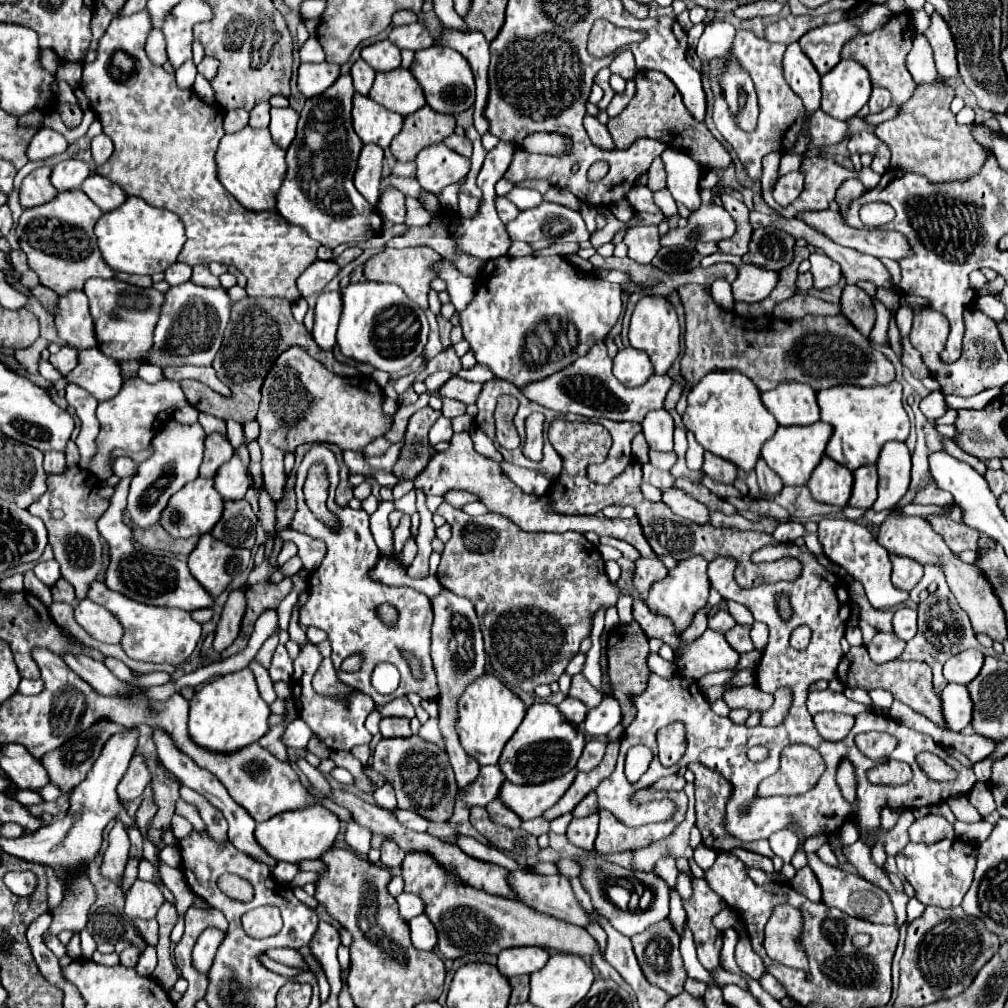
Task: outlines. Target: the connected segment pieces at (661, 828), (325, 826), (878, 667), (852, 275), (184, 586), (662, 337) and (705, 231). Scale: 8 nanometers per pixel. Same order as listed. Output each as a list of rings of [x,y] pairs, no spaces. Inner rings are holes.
[[[643,788],[637,792],[637,802],[649,802],[649,800],[659,800],[659,798],[671,798],[677,802],[677,812],[675,812],[675,818],[667,820],[667,822],[661,822],[661,824],[647,824],[647,826],[641,826],[641,828],[627,828],[625,824],[621,824],[611,812],[607,810],[599,810],[599,816],[601,816],[601,822],[599,822],[599,836],[595,840],[595,850],[599,854],[615,854],[615,852],[625,852],[625,850],[637,850],[637,848],[643,848],[643,846],[649,846],[651,842],[659,840],[659,838],[665,838],[669,836],[683,820],[685,820],[685,812],[687,812],[687,794],[681,790],[681,792],[669,792],[669,790],[653,790],[653,788]]]
[[[313,804],[299,810],[277,814],[275,818],[269,818],[267,822],[257,824],[255,838],[273,858],[295,864],[305,858],[321,858],[333,846],[335,836],[339,834],[339,828],[341,828],[341,822],[331,810],[327,810],[321,804]]]
[[[859,646],[859,648],[851,648],[849,654],[843,656],[843,660],[837,668],[837,678],[849,688],[865,688],[865,690],[883,688],[883,690],[889,690],[895,700],[901,700],[903,704],[911,706],[915,712],[927,716],[939,728],[947,728],[943,708],[941,708],[941,698],[933,690],[931,668],[923,662],[891,660],[891,662],[885,662],[885,664],[875,664],[875,662],[871,662],[871,658],[867,654],[867,648]]]
[[[751,212],[751,220],[749,220],[749,222],[751,222],[753,228],[759,228],[759,226],[777,226],[777,228],[781,228],[781,230],[787,230],[787,232],[789,232],[791,236],[795,236],[795,238],[805,238],[811,246],[823,250],[831,260],[835,260],[835,262],[841,266],[841,272],[843,272],[843,276],[847,278],[849,284],[857,284],[859,280],[863,280],[863,276],[867,276],[867,280],[871,280],[873,284],[877,284],[877,286],[885,286],[885,288],[891,288],[891,274],[889,274],[889,270],[885,268],[885,264],[883,264],[879,258],[869,256],[869,254],[859,254],[857,250],[851,250],[851,248],[839,246],[839,244],[831,242],[827,236],[823,236],[821,232],[813,230],[811,226],[807,226],[805,222],[797,220],[797,218],[787,220],[787,218],[783,218],[783,216],[769,216],[769,214],[761,214],[761,212]]]
[[[123,478],[119,486],[115,488],[115,494],[111,498],[111,506],[107,514],[99,520],[99,532],[109,544],[109,570],[105,576],[105,584],[115,590],[125,594],[131,600],[145,602],[145,604],[155,604],[155,606],[171,606],[171,608],[181,608],[187,612],[199,610],[199,608],[213,608],[213,596],[191,576],[189,568],[185,562],[177,558],[165,558],[165,556],[155,556],[155,554],[145,554],[141,550],[135,550],[133,540],[131,540],[131,530],[119,520],[125,504],[127,504],[127,492],[129,492],[129,482],[131,478]]]
[[[643,296],[631,316],[629,342],[637,350],[645,350],[655,366],[655,374],[667,374],[679,356],[679,320],[673,304],[663,296]]]
[[[703,188],[700,192],[701,208],[691,214],[687,228],[669,230],[661,238],[661,246],[679,246],[679,244],[699,244],[699,242],[719,242],[731,238],[737,230],[735,220],[723,206],[717,206],[711,198],[711,190]]]

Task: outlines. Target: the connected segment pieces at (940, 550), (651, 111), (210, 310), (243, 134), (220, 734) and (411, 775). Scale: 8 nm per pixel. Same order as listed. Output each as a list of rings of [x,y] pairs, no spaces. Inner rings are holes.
[[[891,512],[889,518],[881,524],[879,528],[879,544],[883,544],[883,548],[889,554],[899,554],[899,556],[907,556],[913,558],[917,562],[921,562],[923,566],[931,564],[931,566],[939,566],[945,574],[945,580],[951,588],[951,592],[955,594],[959,606],[969,614],[973,630],[979,634],[987,634],[993,640],[1003,642],[1007,638],[1007,626],[1005,626],[1005,612],[999,604],[999,598],[993,592],[993,586],[989,584],[989,580],[985,578],[983,570],[973,566],[973,564],[965,564],[959,560],[959,556],[955,556],[947,544],[943,542],[943,538],[939,534],[935,534],[931,530],[931,526],[927,526],[927,522],[923,522],[923,518],[905,518],[899,516],[899,512]]]
[[[639,70],[633,80],[637,84],[637,92],[633,100],[623,110],[623,114],[609,118],[609,124],[607,124],[617,148],[629,148],[639,138],[655,138],[665,142],[667,146],[673,146],[677,150],[691,154],[707,170],[723,170],[731,164],[729,152],[713,138],[713,134],[707,130],[703,122],[697,122],[687,112],[685,104],[681,102],[679,90],[663,72]]]
[[[193,282],[171,286],[165,294],[159,324],[155,328],[155,346],[151,356],[145,360],[159,368],[165,366],[211,366],[215,354],[221,348],[223,332],[231,316],[231,300],[225,288],[205,288]]]
[[[243,128],[233,134],[225,134],[221,138],[217,150],[217,168],[221,184],[245,206],[247,210],[275,210],[275,196],[283,184],[287,164],[285,150],[281,150],[273,138],[269,128]]]
[[[243,668],[239,672],[215,678],[203,684],[199,692],[195,692],[189,708],[189,734],[193,742],[199,742],[199,746],[231,752],[257,742],[269,730],[269,714],[271,710],[259,696],[255,676],[249,668]]]
[[[417,734],[409,738],[389,738],[389,740],[383,738],[375,746],[371,768],[387,776],[387,782],[395,786],[397,808],[423,814],[423,818],[431,822],[435,820],[447,822],[451,818],[453,804],[457,798],[457,782],[455,782],[455,774],[449,764],[449,756],[445,748],[439,748]],[[385,764],[387,764],[387,770],[385,770]]]

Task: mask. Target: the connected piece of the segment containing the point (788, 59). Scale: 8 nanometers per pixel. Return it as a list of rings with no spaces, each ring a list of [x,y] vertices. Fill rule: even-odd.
[[[797,42],[787,46],[783,68],[785,68],[785,76],[789,80],[791,90],[803,100],[807,114],[813,114],[815,110],[819,110],[821,108],[821,78]]]

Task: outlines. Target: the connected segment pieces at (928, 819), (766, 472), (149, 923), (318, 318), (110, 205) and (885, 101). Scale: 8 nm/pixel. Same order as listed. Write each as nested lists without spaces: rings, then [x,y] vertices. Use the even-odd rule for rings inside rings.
[[[929,814],[925,818],[915,820],[915,824],[909,830],[909,838],[911,838],[911,842],[931,844],[931,842],[939,842],[943,838],[955,838],[955,832],[953,832],[953,826],[943,816]]]
[[[759,458],[757,460],[757,466],[755,466],[755,472],[757,472],[757,480],[759,480],[759,488],[763,490],[763,492],[767,492],[769,496],[775,496],[775,494],[779,494],[781,492],[781,488],[783,488],[783,482],[781,482],[781,478],[765,464],[765,460],[763,458]]]
[[[133,920],[133,924],[141,930],[141,936],[149,946],[157,944],[157,920]]]
[[[321,292],[315,306],[315,326],[313,338],[323,350],[331,350],[335,346],[335,332],[341,318],[343,300],[341,292]]]
[[[93,174],[91,178],[87,178],[87,182],[83,182],[81,190],[103,210],[103,212],[111,212],[115,208],[119,208],[125,200],[127,194],[123,192],[121,186],[117,186],[115,182],[111,182],[109,178],[103,178],[99,174]]]
[[[875,86],[875,88],[873,88],[873,94],[871,94],[871,98],[869,98],[871,114],[877,114],[877,112],[885,110],[889,104],[891,104],[891,94],[889,94],[889,90]]]

